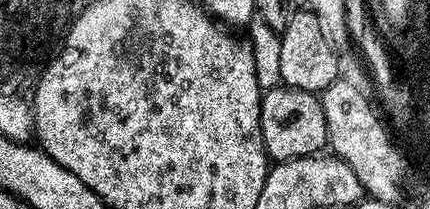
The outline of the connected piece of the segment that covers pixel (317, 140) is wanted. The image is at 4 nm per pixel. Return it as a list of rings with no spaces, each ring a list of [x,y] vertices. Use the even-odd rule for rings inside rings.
[[[283,84],[265,89],[260,99],[260,123],[264,147],[273,163],[311,158],[328,146],[326,112],[322,112],[320,99],[313,91]]]

